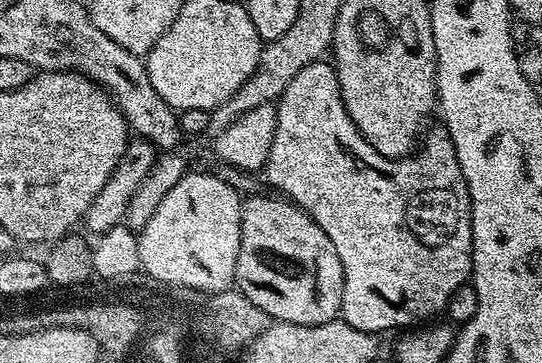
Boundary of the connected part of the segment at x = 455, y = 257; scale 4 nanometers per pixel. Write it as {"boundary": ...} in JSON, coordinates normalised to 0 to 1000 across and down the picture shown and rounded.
{"boundary":[[[598,163],[581,168],[574,182],[559,182],[559,193],[552,193],[552,204],[544,204],[537,237],[530,237],[530,248],[522,248],[518,273],[509,278],[507,295],[511,300],[507,380],[500,391],[500,424],[493,424],[485,485],[496,493],[496,507],[507,518],[504,523],[509,532],[557,573],[589,620],[596,645],[603,645],[603,656],[611,656],[611,678],[618,678],[618,700],[625,700],[625,722],[633,733],[633,821],[629,824],[627,879],[638,882],[659,909],[705,920],[703,915],[714,912],[716,904],[753,909],[779,887],[797,884],[804,873],[799,871],[804,860],[819,862],[827,843],[828,815],[867,769],[873,744],[865,515],[862,512],[862,490],[854,490],[854,468],[847,457],[847,424],[839,413],[839,391],[828,377],[825,355],[819,347],[806,347],[799,355],[793,350],[782,366],[768,416],[756,427],[742,430],[736,441],[723,441],[699,424],[699,413],[692,413],[692,402],[685,402],[685,391],[677,391],[677,380],[670,380],[670,369],[659,355],[655,336],[648,336],[648,325],[640,314],[640,292],[633,292],[629,240],[622,223],[622,193],[613,174],[601,171]]]}

